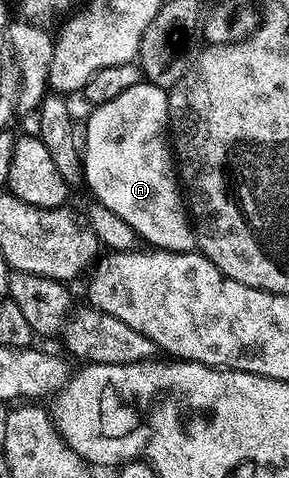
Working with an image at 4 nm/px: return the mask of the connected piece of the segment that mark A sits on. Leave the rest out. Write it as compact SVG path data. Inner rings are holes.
M141 81L137 85L133 85L131 91L120 93L113 101L105 101L100 107L94 108L91 115L86 120L88 129L88 140L85 141L85 147L81 152L81 162L83 165L83 178L86 186L91 186L91 191L101 202L108 207L109 210L115 211L117 217L121 217L125 221L129 221L129 225L133 225L133 229L138 233L140 240L144 244L154 245L161 251L195 251L195 228L189 225L189 211L181 202L181 183L178 178L173 177L173 155L170 150L163 148L163 139L165 143L165 134L168 132L168 124L165 122L165 95L162 90L155 88L151 83Z

